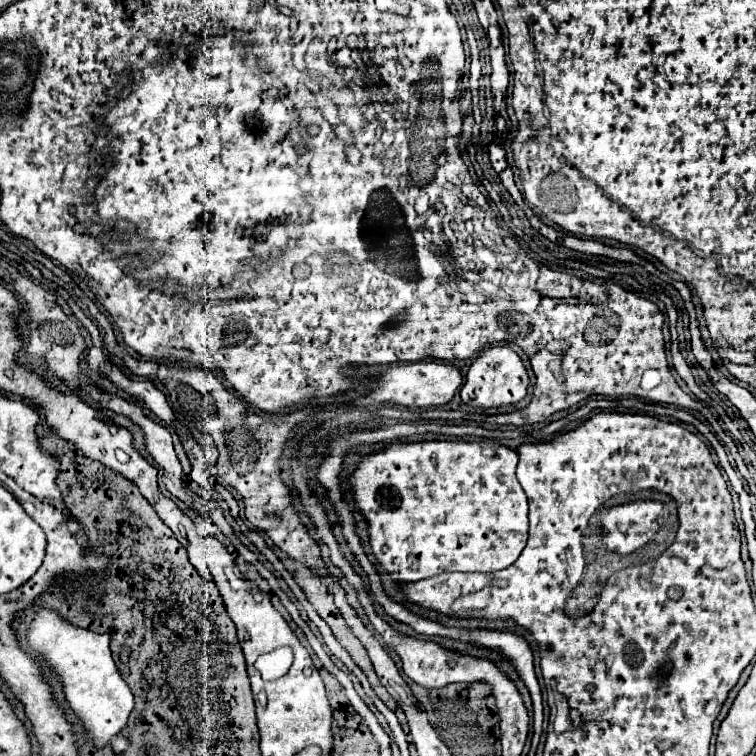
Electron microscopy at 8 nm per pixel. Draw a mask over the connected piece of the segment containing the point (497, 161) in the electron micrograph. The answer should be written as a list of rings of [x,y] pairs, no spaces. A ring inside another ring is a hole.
[[[489,138],[491,142],[487,142],[487,150],[489,150],[489,162],[493,164],[493,168],[497,170],[497,166],[501,166],[499,170],[505,170],[505,168],[509,168],[509,164],[507,164],[507,160],[505,160],[505,146],[503,144],[499,144],[499,142],[493,142],[493,140],[497,140],[497,138]]]

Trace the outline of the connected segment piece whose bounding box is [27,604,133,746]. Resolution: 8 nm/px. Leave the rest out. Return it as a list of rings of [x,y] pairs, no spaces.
[[[35,606],[37,616],[27,634],[29,646],[37,652],[45,652],[45,658],[53,672],[63,680],[65,696],[85,730],[91,734],[95,746],[105,746],[119,730],[125,728],[133,710],[133,694],[119,676],[109,650],[109,634],[93,634],[89,630],[67,624],[55,610]]]

